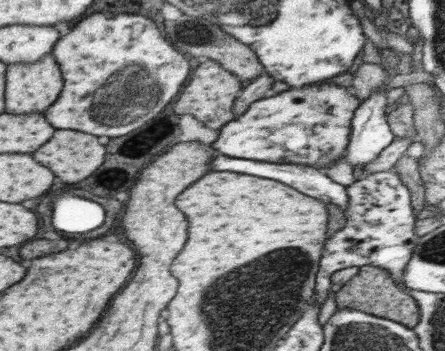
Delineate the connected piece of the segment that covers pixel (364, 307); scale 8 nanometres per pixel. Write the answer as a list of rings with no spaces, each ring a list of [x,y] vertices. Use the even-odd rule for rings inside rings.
[[[363,265],[359,273],[336,293],[337,308],[349,308],[364,311],[377,317],[405,325],[413,329],[420,320],[420,309],[413,296],[397,286],[388,271],[372,265]]]

